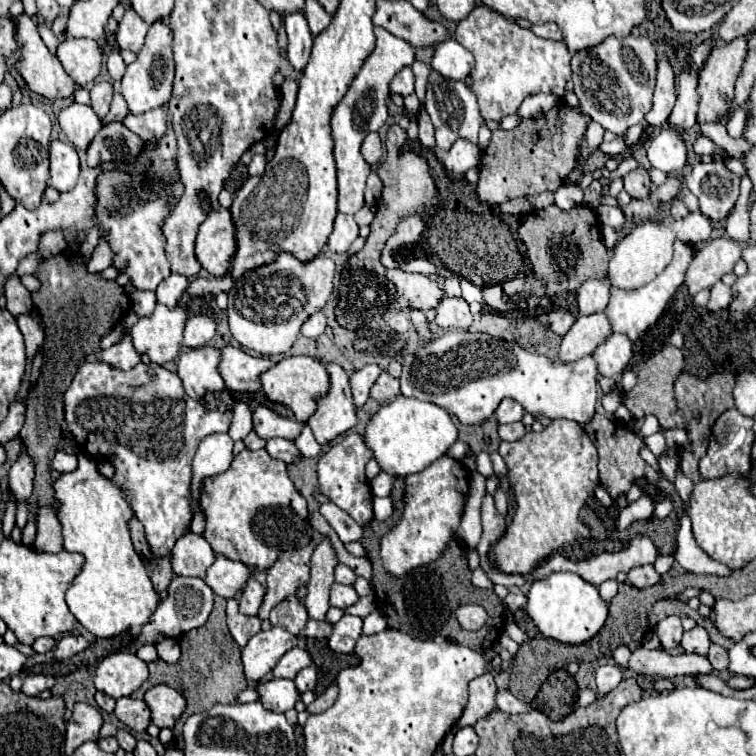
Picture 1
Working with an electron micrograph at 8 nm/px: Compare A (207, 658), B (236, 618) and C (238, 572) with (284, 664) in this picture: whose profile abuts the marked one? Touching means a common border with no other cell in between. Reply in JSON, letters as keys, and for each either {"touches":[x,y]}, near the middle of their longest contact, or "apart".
{"A":"apart","B":"apart","C":"apart"}

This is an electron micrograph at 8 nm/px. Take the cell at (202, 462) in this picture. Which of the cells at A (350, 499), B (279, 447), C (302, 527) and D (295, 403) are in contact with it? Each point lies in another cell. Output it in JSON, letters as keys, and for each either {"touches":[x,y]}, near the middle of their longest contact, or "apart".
{"A":"apart","B":"apart","C":{"touches":[210,477]},"D":"apart"}

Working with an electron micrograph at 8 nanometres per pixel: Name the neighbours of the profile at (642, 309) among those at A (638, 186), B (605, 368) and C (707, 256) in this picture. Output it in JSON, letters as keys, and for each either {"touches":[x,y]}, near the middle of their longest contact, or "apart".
{"A":"apart","B":{"touches":[624,334]},"C":{"touches":[688,266]}}

